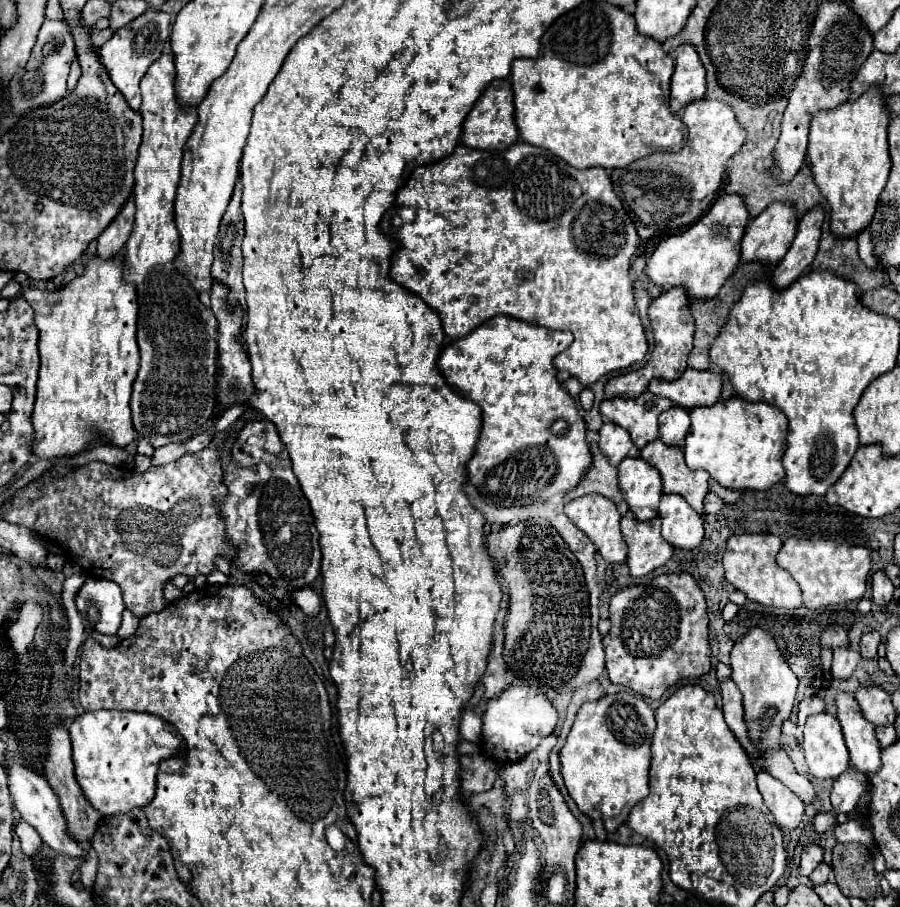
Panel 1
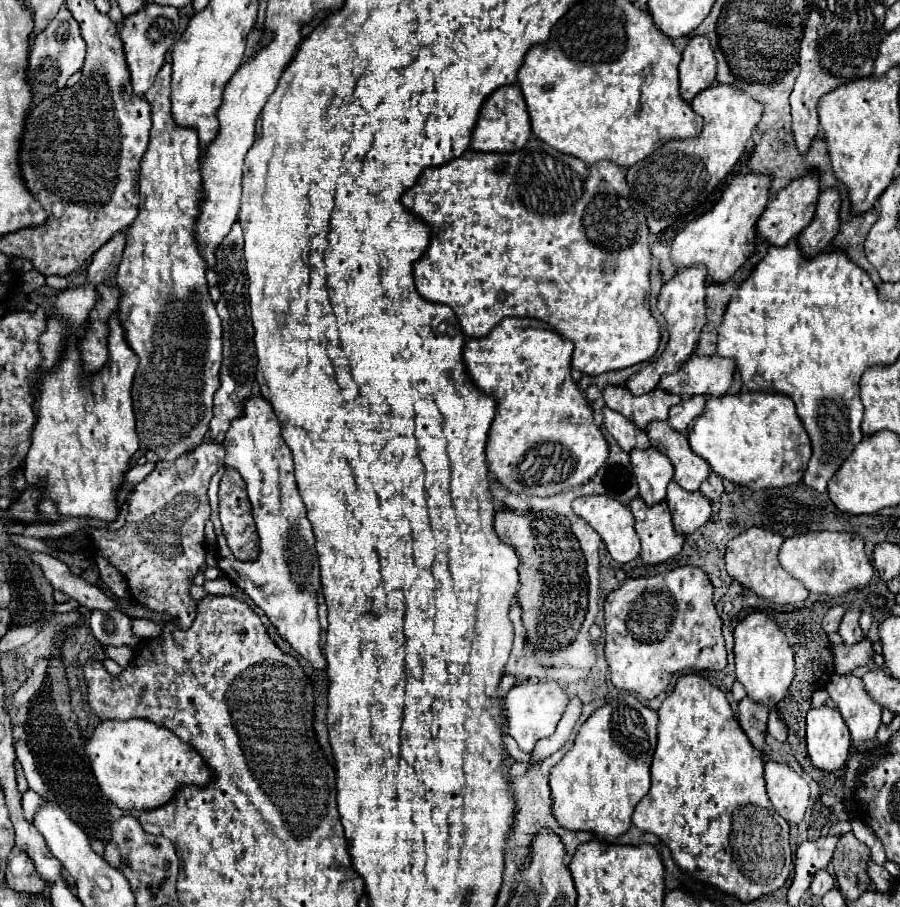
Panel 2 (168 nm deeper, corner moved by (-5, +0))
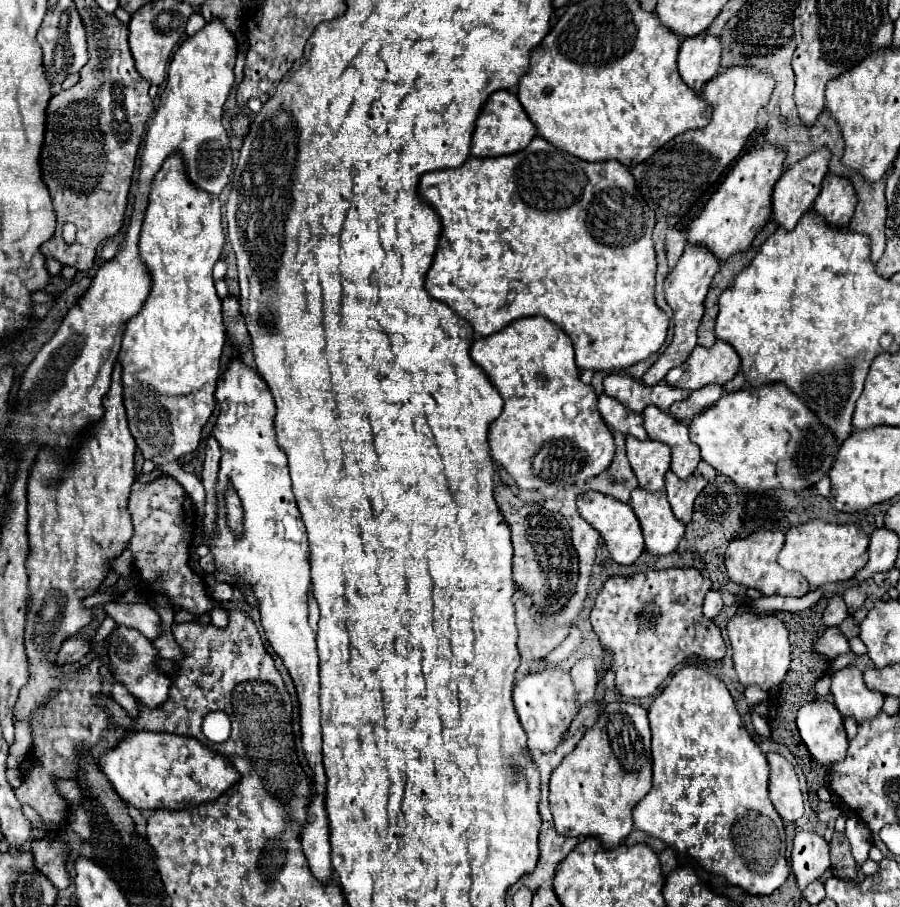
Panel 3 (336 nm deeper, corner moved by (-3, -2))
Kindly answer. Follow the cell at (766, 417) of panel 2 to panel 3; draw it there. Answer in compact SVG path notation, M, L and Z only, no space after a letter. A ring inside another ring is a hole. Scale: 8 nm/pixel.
M782 383L726 393L712 407L696 415L688 427L692 443L702 451L702 459L744 491L804 491L828 473L838 455L834 437L826 433L800 397Z

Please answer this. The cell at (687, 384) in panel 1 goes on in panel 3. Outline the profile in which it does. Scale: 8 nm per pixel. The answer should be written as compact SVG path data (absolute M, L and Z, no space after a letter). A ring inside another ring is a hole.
M716 341L714 347L696 347L690 357L678 365L676 369L670 369L666 375L666 385L684 389L684 391L696 391L704 385L716 383L724 385L740 369L740 357L734 349L730 349L728 343Z

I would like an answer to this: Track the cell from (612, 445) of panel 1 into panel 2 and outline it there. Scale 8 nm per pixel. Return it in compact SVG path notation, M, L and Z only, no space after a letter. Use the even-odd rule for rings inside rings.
M604 407L602 413L604 413L604 427L620 443L620 447L624 447L624 451L630 451L634 447L638 447L638 449L650 447L646 431L638 429L630 419L626 419L624 415L620 415L608 407Z

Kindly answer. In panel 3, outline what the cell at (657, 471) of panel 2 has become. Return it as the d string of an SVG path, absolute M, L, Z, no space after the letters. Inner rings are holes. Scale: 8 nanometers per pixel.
M626 437L626 451L640 489L650 493L662 491L664 475L670 469L670 447L652 439L638 441L634 437Z

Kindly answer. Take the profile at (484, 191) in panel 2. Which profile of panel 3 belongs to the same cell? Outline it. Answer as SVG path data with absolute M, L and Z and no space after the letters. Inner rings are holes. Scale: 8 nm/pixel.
M534 137L524 151L518 151L512 155L488 157L488 159L468 157L462 167L424 173L418 183L418 197L426 205L430 205L442 221L442 235L438 241L438 249L436 249L432 267L426 275L426 291L430 293L430 297L446 303L452 311L462 315L472 325L476 335L480 337L492 335L500 331L502 327L506 327L508 323L522 317L530 317L530 315L546 317L548 321L556 323L572 339L574 351L576 351L576 365L582 371L584 369L622 371L648 359L652 353L656 353L664 345L670 321L668 321L668 315L664 315L654 303L654 273L656 273L656 259L654 259L656 253L654 253L654 243L652 243L652 229L656 223L654 211L652 207L646 207L644 203L640 203L640 195L636 191L636 183L628 167L620 165L618 161L588 163L556 149L542 137Z

